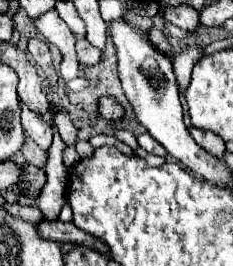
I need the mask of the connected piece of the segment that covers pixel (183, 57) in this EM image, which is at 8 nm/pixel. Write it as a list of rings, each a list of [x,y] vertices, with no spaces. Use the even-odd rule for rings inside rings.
[[[191,46],[181,50],[175,58],[173,58],[173,72],[175,72],[175,80],[179,86],[179,92],[185,92],[185,88],[191,82],[191,70],[195,66],[195,62],[203,56],[203,48],[201,46]]]

